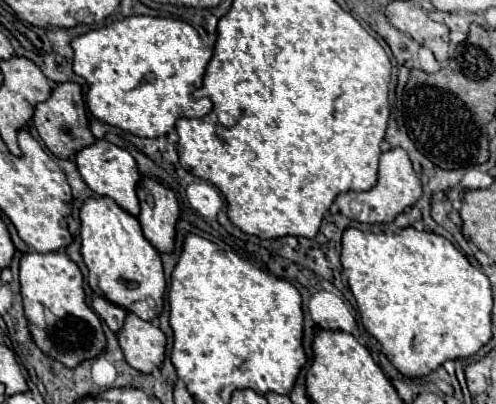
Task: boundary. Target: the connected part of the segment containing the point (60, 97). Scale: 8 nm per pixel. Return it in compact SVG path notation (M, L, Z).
M60 83L52 95L36 105L34 111L34 127L44 141L44 145L58 157L58 159L72 159L76 153L88 145L96 143L96 137L90 131L88 125L88 115L84 107L84 97L82 97L82 87L78 83Z

